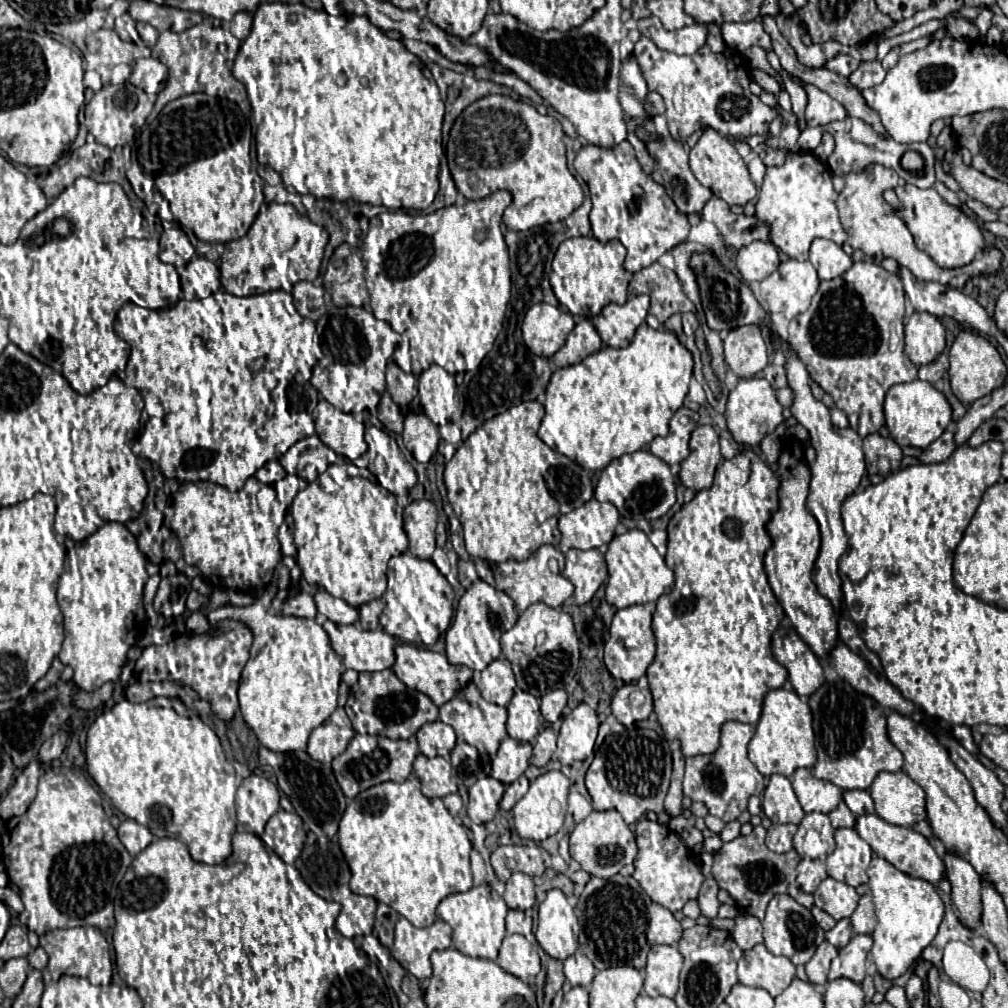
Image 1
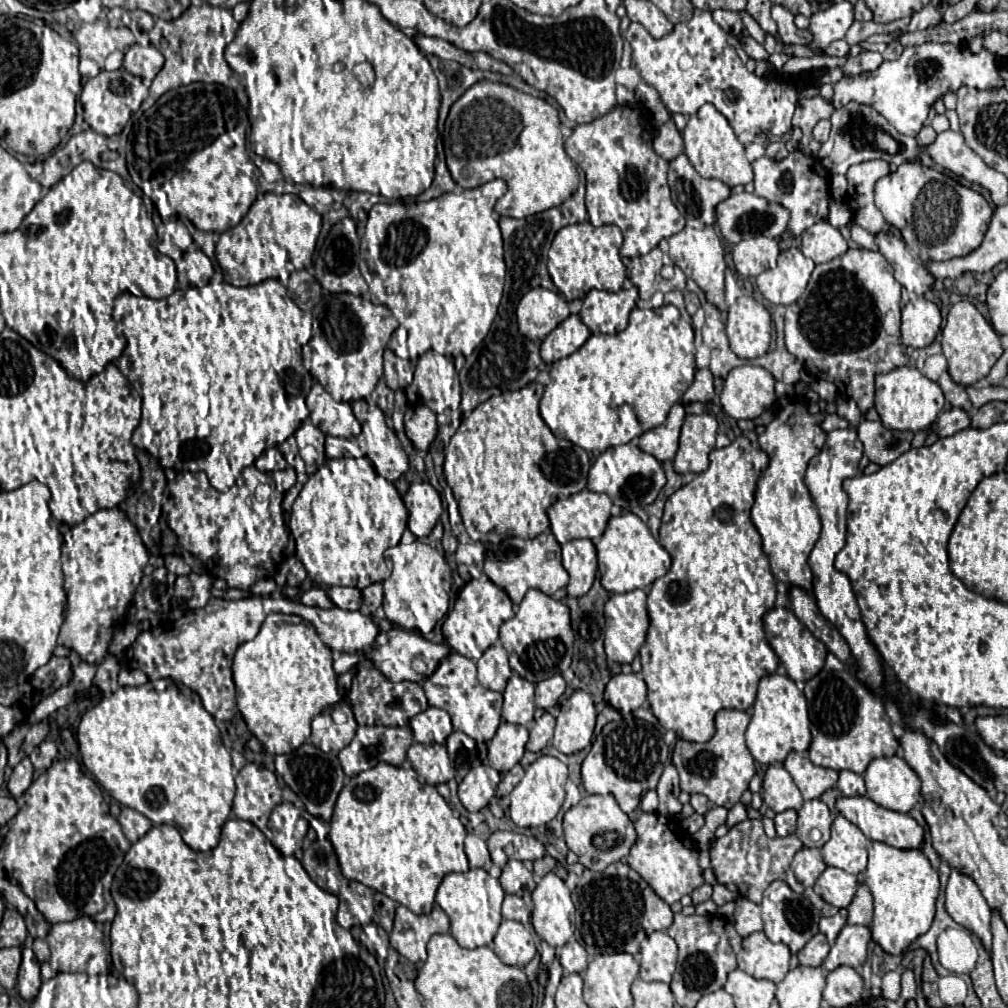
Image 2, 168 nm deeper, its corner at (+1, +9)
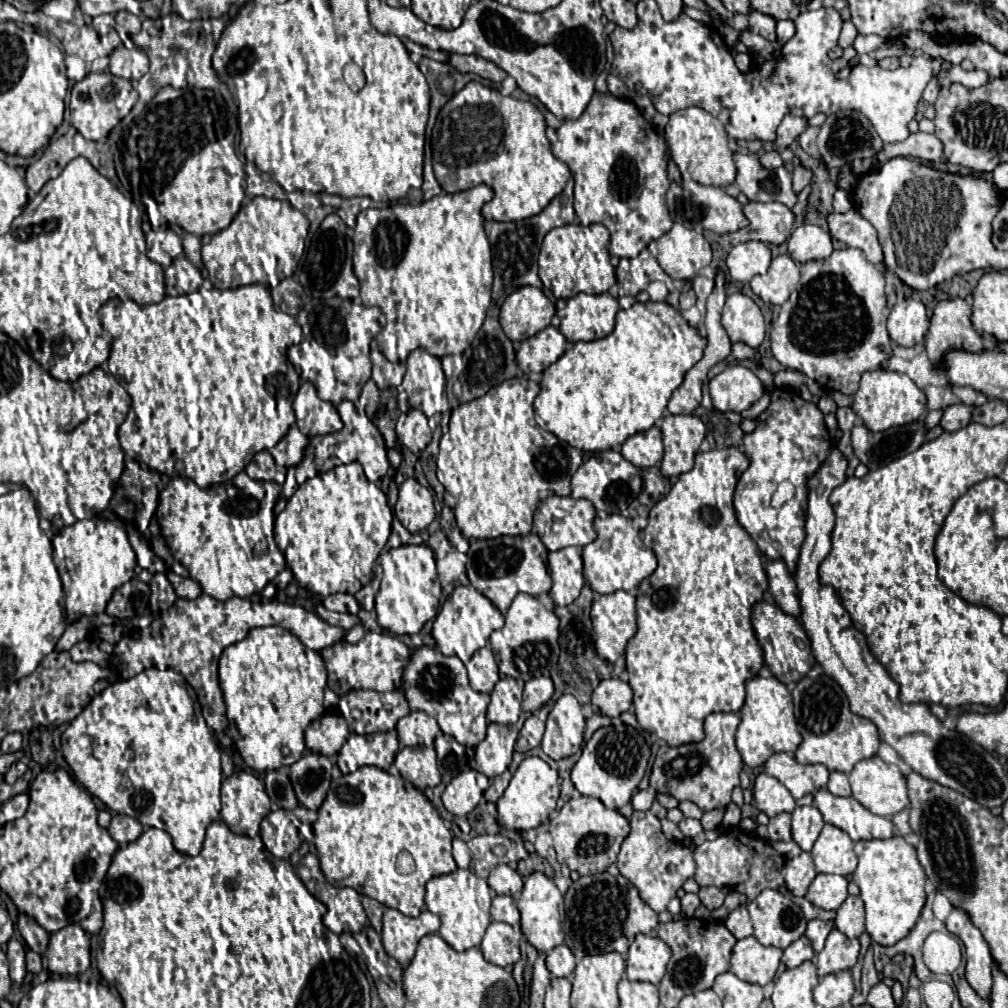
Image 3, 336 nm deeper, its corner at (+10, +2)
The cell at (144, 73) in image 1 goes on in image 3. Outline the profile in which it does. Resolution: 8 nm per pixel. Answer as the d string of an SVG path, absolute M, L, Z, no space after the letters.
M118 46L110 54L110 72L130 82L138 82L144 74L148 74L148 68L150 68L148 56L138 48L128 50L124 46Z

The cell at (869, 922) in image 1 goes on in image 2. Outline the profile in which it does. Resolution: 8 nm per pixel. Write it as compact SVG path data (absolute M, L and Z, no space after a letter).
M859 885L853 901L847 907L849 911L849 925L871 925L873 921L873 897L867 885Z

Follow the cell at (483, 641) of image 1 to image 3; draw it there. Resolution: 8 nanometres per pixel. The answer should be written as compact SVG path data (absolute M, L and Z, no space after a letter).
M456 586L434 620L432 636L442 654L458 656L466 664L476 650L486 646L490 634L502 626L504 626L502 612L484 594L468 586Z

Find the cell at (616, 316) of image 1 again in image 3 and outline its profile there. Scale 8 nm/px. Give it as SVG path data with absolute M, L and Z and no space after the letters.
M576 294L566 300L566 306L558 310L560 332L568 342L598 340L614 330L614 318L618 314L618 300L606 294Z

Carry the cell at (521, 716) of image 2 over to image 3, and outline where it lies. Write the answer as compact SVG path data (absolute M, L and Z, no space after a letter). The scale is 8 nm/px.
M500 678L500 682L492 690L492 702L488 706L488 722L496 724L516 724L520 718L520 702L522 688L514 678Z

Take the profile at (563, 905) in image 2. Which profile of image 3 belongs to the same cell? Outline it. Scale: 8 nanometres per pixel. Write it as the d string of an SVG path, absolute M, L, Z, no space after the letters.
M542 872L530 874L524 882L524 890L518 900L518 910L522 914L522 932L538 952L550 952L552 948L564 943L565 934L560 924L560 913L566 913L564 897L558 892L556 884Z

